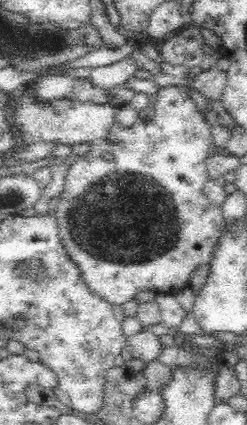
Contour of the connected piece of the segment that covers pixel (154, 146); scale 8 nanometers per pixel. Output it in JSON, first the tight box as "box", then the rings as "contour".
{"box":[54,87,227,306],"contour":[[[162,87],[153,101],[155,103],[155,115],[153,117],[148,116],[146,120],[140,120],[131,129],[120,129],[118,125],[112,125],[109,130],[110,138],[90,143],[86,155],[76,157],[74,164],[68,169],[65,187],[59,196],[60,200],[58,200],[57,208],[54,211],[62,244],[70,258],[80,267],[88,287],[92,288],[92,291],[100,297],[120,306],[124,302],[134,299],[141,291],[155,291],[173,295],[189,287],[194,272],[200,266],[209,266],[212,263],[220,239],[227,231],[221,208],[214,205],[204,192],[204,187],[209,181],[206,171],[206,158],[210,156],[208,150],[210,150],[213,140],[209,123],[196,111],[196,104],[189,97],[188,89],[184,87]]]}

